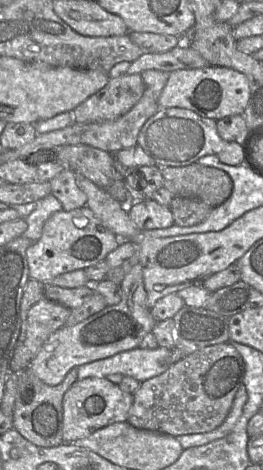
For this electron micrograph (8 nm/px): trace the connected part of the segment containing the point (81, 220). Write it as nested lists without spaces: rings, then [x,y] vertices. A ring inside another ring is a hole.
[[[87,206],[72,211],[57,211],[45,222],[42,235],[27,250],[31,279],[46,283],[55,277],[94,266],[106,259],[121,240]]]

